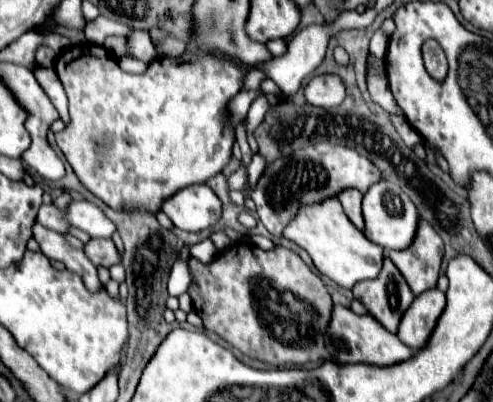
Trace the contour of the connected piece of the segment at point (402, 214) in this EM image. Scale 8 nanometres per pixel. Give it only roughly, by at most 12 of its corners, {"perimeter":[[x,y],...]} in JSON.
{"perimeter":[[387,179],[363,195],[365,237],[405,249],[419,213]]}

